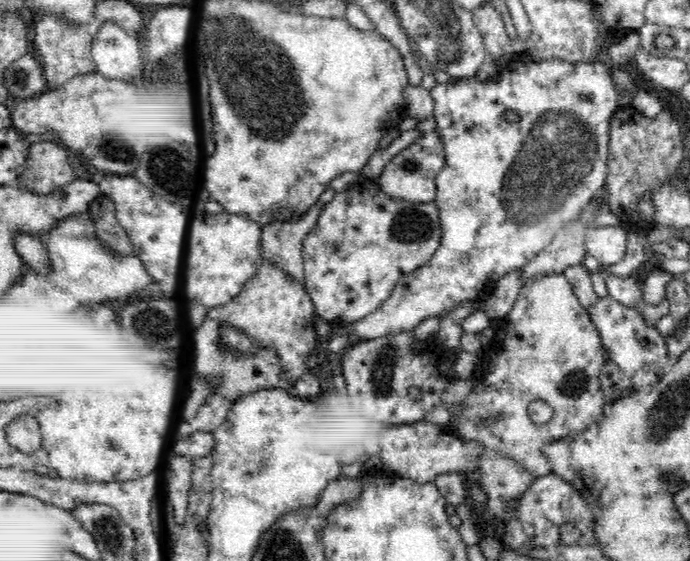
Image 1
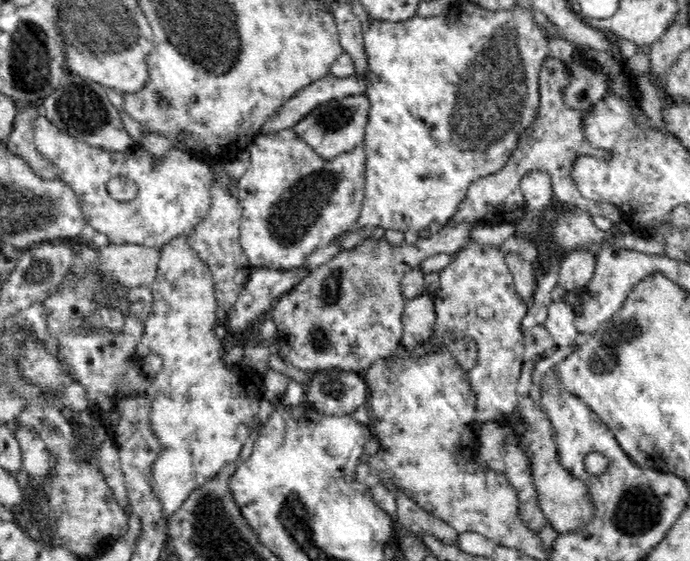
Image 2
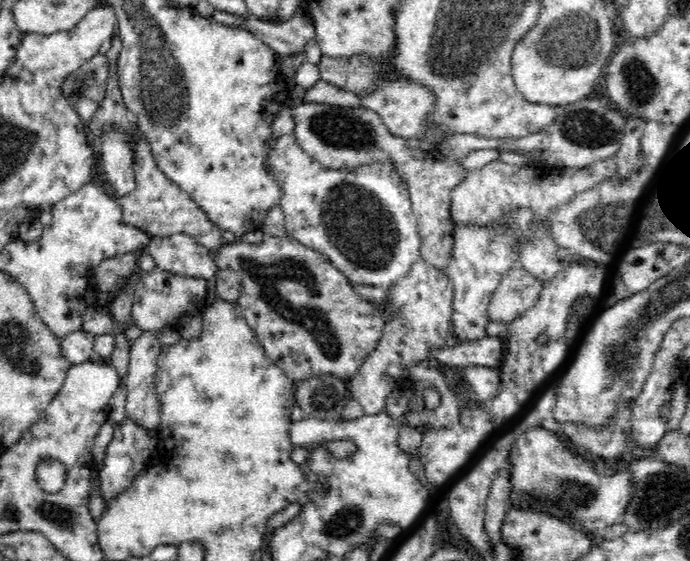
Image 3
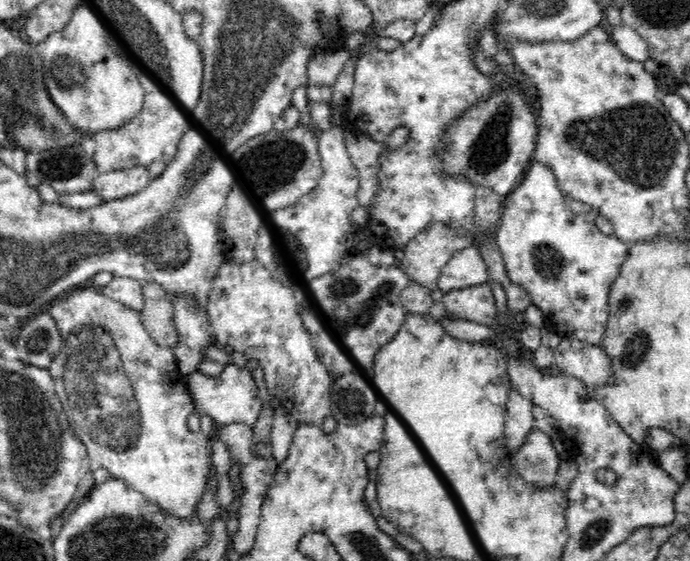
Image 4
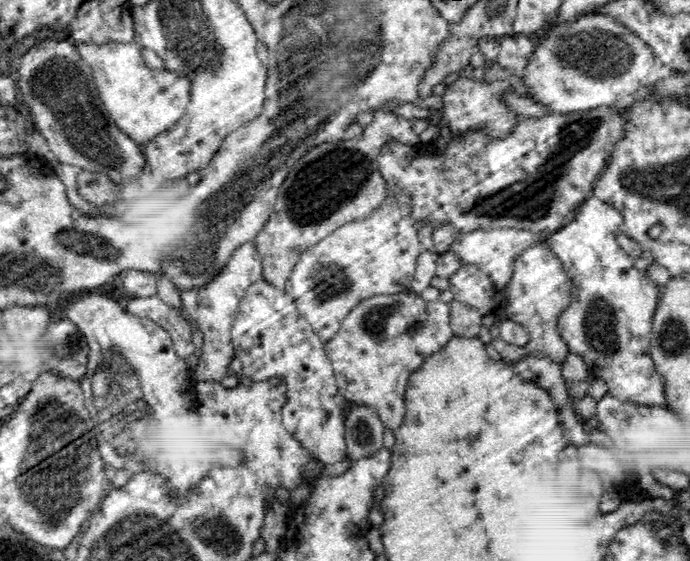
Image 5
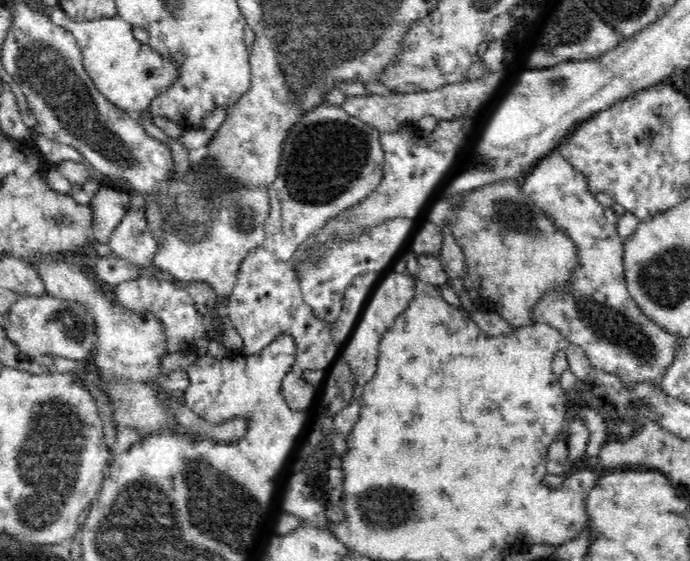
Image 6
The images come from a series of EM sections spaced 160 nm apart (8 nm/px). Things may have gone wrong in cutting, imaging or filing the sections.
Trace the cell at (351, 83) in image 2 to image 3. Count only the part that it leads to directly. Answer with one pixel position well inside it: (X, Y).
(319, 92)

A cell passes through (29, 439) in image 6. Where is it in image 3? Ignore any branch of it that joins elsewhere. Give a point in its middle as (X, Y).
(616, 353)

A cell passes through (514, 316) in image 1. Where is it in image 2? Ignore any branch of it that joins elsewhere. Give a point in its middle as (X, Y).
(479, 275)

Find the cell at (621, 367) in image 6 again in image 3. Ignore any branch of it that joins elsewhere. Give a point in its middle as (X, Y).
(58, 270)

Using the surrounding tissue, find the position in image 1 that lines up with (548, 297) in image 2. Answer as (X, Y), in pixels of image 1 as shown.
(620, 342)

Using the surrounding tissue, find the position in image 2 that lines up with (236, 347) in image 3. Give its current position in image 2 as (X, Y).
(411, 340)

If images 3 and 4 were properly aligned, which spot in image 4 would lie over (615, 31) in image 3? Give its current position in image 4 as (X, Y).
(33, 69)

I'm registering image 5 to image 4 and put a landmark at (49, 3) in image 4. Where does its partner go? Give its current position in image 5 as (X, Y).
(103, 17)

